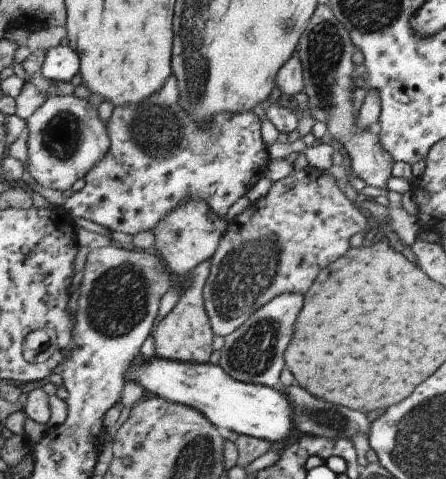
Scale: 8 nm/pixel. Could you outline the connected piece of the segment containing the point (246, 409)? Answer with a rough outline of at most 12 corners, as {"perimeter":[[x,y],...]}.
{"perimeter":[[136,356],[145,395],[196,408],[224,432],[288,446],[301,435],[282,389],[212,362]]}

